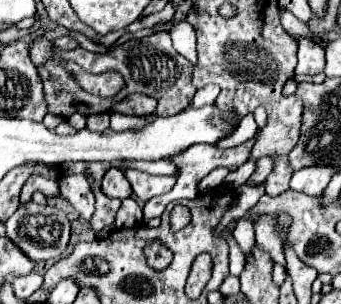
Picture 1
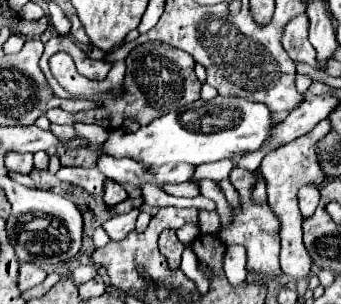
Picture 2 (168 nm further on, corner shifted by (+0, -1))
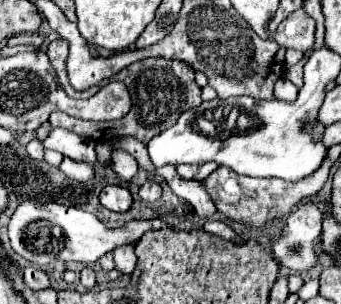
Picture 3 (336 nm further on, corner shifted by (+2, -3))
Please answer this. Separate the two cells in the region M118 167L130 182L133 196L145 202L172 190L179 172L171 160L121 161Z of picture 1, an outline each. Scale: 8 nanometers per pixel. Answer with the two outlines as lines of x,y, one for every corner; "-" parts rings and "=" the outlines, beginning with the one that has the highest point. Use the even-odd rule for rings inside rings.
171,160
161,161
121,161
118,164
120,168
139,168
148,174
157,176
178,176
178,167
=
121,168
131,191
137,200
149,201
153,197
168,193
176,184
175,176
157,176
148,174
139,168

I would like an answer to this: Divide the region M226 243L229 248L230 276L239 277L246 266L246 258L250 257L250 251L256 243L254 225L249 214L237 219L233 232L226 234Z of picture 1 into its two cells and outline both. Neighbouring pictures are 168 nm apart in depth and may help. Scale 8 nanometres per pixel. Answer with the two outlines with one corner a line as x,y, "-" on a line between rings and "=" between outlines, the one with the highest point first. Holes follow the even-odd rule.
249,214
237,219
236,227
233,229
233,235
234,239
237,240
238,245
242,248
246,258
250,257
250,251
254,248
256,240
253,221
250,219
=
233,232
226,234
226,243
229,248
229,273
230,276
239,277
246,266
246,256
242,248
234,239

